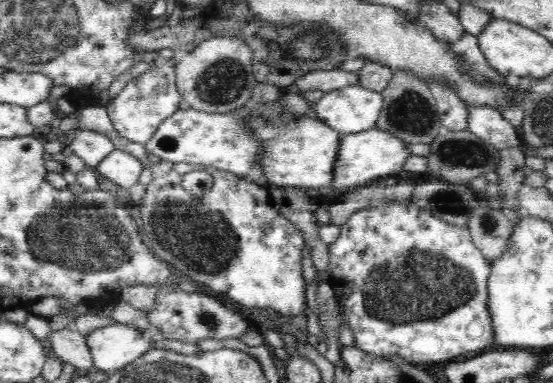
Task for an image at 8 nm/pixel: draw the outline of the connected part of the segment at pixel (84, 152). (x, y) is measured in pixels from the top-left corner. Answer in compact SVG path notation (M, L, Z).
M91 130L75 132L66 142L66 153L75 153L87 166L96 167L115 149L107 136Z

